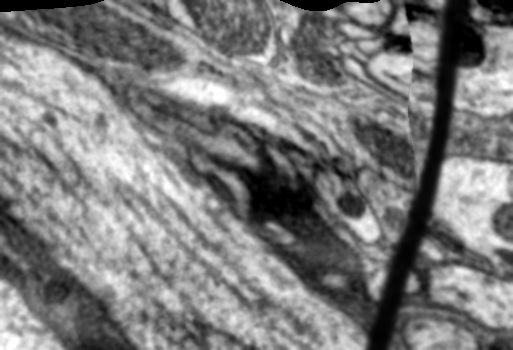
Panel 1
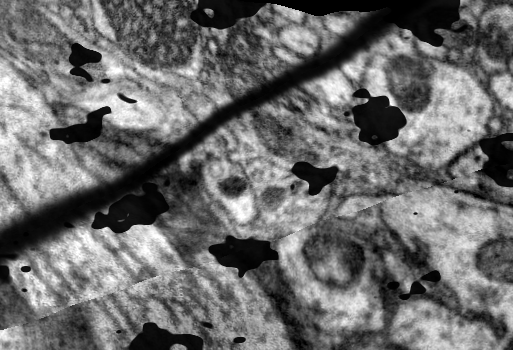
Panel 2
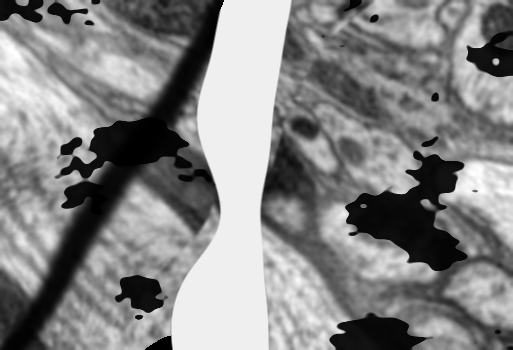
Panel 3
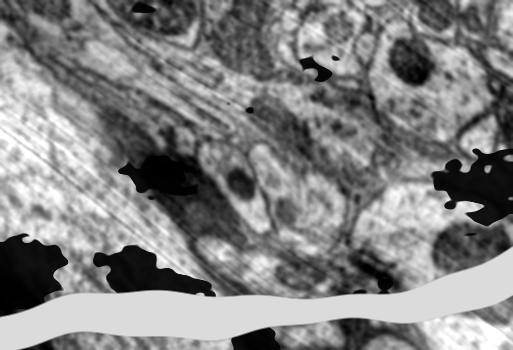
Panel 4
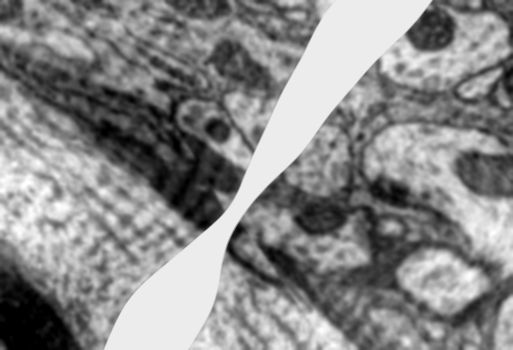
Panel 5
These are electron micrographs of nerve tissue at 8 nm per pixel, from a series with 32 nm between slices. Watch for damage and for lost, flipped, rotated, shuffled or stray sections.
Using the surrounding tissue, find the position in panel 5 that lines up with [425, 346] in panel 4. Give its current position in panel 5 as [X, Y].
[467, 245]

